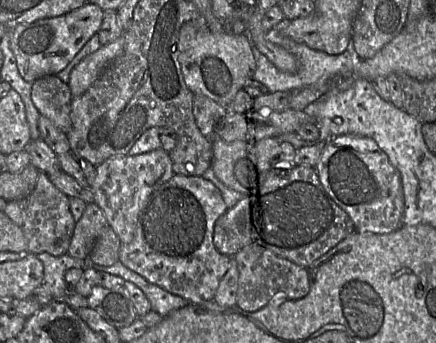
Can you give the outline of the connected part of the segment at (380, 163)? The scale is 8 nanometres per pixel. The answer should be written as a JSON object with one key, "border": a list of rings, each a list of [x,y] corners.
{"border":[[[338,135],[327,142],[314,168],[325,191],[353,221],[355,232],[386,235],[402,227],[404,196],[400,174],[373,139]]]}

